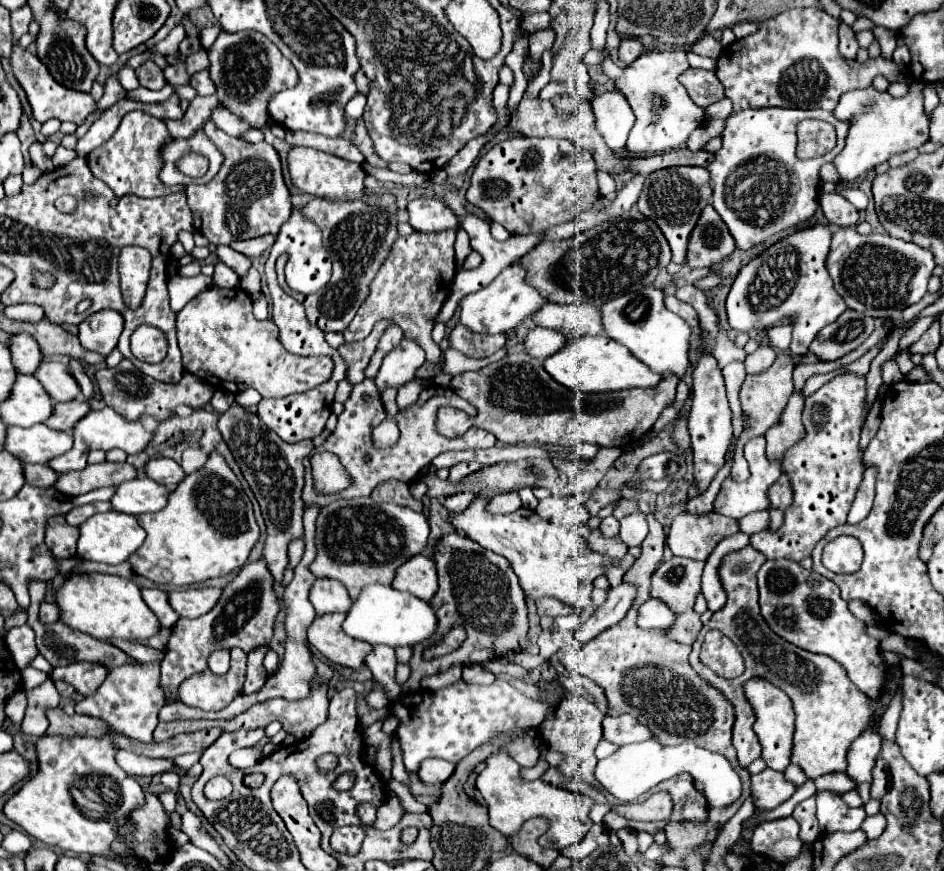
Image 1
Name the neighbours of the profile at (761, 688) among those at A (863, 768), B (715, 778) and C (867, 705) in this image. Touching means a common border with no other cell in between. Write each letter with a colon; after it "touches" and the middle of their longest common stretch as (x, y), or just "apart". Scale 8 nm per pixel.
A: apart
B: apart
C: touches (755, 713)

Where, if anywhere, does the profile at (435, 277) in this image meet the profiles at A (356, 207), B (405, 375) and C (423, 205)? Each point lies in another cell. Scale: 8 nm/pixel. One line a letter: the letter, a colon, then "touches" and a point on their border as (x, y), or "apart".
A: touches (371, 283)
B: touches (418, 345)
C: touches (436, 231)

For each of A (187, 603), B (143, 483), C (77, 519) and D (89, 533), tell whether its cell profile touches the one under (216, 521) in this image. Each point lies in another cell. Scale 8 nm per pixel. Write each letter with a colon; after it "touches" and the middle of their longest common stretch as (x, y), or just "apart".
A: touches (184, 586)
B: touches (158, 510)
C: apart
D: touches (145, 537)

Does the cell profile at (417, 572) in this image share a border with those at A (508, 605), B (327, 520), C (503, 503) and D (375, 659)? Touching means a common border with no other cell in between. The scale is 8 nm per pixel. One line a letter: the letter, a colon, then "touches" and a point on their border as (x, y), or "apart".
A: touches (437, 578)
B: touches (401, 565)
C: apart
D: apart

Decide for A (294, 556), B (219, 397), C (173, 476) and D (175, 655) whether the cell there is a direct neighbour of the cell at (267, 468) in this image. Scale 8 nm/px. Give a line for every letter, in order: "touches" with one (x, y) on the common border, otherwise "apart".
A: touches (287, 549)
B: touches (228, 408)
C: apart
D: touches (269, 571)

